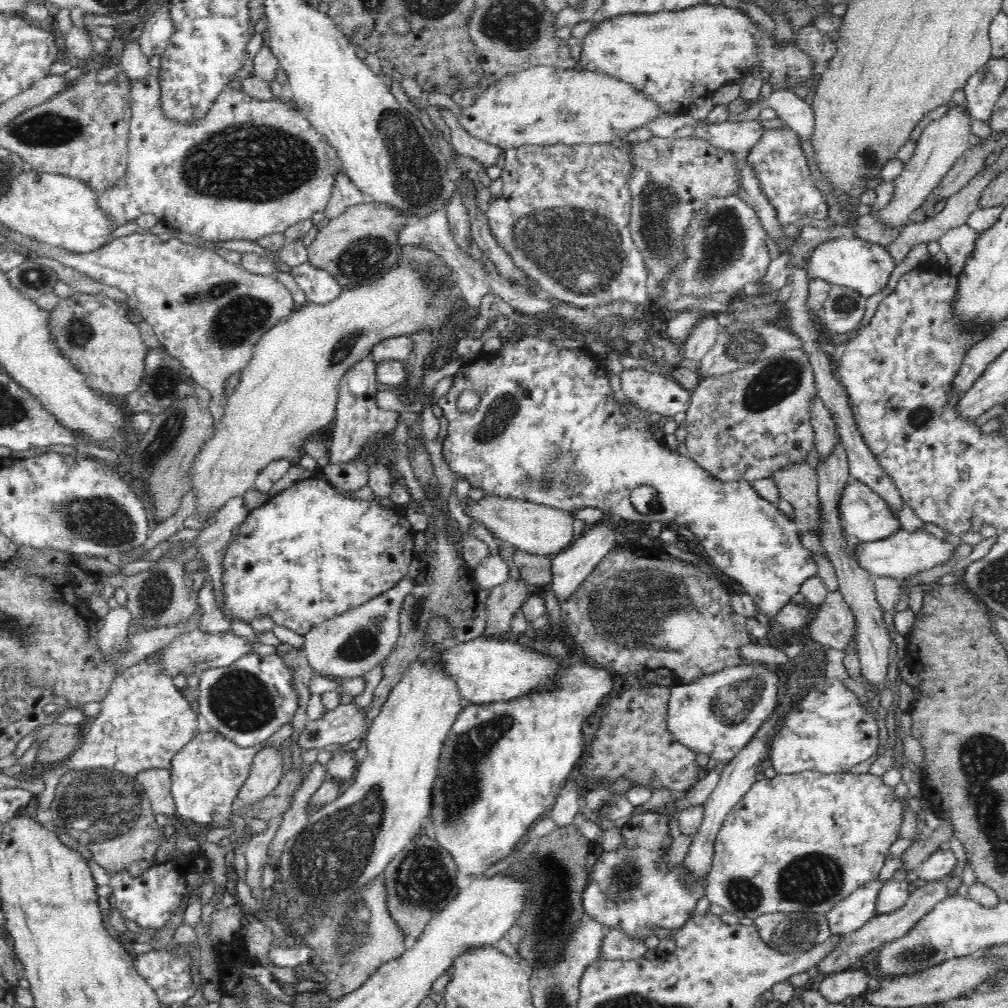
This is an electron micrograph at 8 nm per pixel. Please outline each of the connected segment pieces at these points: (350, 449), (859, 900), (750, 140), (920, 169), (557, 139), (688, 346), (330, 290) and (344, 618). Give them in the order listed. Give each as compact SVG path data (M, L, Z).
M370 353L360 362L354 364L346 374L342 375L337 396L337 409L335 410L334 422L336 427L332 430L332 444L328 451L330 463L348 462L360 455L364 444L370 438L381 436L382 434L393 435L398 428L398 414L396 410L386 412L376 405L376 395L378 392L376 368L377 360Z
M874 877L837 902L826 913L830 932L841 935L854 932L876 916L876 902L884 884L884 880Z
M700 120L696 128L696 137L708 140L716 148L725 152L739 152L748 154L748 152L760 142L764 137L765 127L758 120L750 122L721 122L706 127L704 121Z
M953 106L947 116L932 122L923 131L918 140L916 153L908 163L904 164L901 174L892 181L894 195L890 202L878 211L878 218L882 218L883 222L891 226L901 226L901 232L906 228L909 217L920 208L927 196L938 186L942 177L971 146L968 139L972 129L971 122L967 110L960 111Z
M534 67L515 75L508 75L501 82L491 85L472 109L462 111L459 122L476 138L502 148L505 152L512 148L532 145L603 144L617 143L632 130L648 127L652 122L675 112L667 112L644 92L616 77L597 73L588 69L561 69L558 67Z
M704 315L698 322L687 340L683 342L683 358L702 360L703 356L715 345L719 335L719 324L715 315Z
M307 262L295 264L289 273L294 277L298 288L305 293L307 302L310 304L324 306L336 300L344 290L343 286L325 270L314 268Z
M408 576L383 596L370 600L367 604L362 604L359 608L352 608L352 610L348 610L348 612L344 612L342 615L325 620L323 624L312 627L312 630L304 636L306 641L302 650L307 657L309 665L313 669L313 673L334 677L362 676L385 661L399 640L400 612L402 611L405 599L410 595L412 588L414 588L414 584L415 580L412 580Z

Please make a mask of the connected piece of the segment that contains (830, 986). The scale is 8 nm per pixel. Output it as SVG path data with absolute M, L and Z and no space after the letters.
M866 969L830 973L815 986L828 1002L842 1003L850 996L856 997L867 990L869 976Z

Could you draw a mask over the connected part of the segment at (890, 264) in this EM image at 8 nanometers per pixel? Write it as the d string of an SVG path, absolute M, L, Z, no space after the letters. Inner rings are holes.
M856 237L826 240L824 244L820 244L813 253L809 254L805 264L810 278L821 278L830 285L853 288L866 299L876 296L878 292L886 288L896 268L894 256L885 246Z

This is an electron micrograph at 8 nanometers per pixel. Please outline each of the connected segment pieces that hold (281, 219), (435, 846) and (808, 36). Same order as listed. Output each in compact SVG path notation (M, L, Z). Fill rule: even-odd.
M153 71L146 76L141 76L140 80L136 80L133 84L131 89L131 116L128 164L125 173L112 186L97 192L96 195L98 208L112 221L114 230L120 229L121 226L126 226L128 222L136 220L142 214L154 214L158 221L165 225L178 228L184 233L203 238L206 241L245 240L256 242L259 238L278 232L284 233L292 224L304 222L308 218L312 219L316 212L324 211L330 199L333 184L336 182L336 174L338 174L339 170L342 172L340 161L338 161L338 157L332 151L332 147L312 128L312 125L302 115L295 102L257 100L252 98L252 96L248 96L242 89L227 87L218 94L216 102L212 103L212 108L208 110L208 114L200 120L173 120L164 111L159 75L156 71Z
M421 831L402 852L392 857L384 872L390 915L405 932L406 949L412 948L416 937L420 936L432 916L447 907L459 891L456 886L456 863L436 839ZM448 876L452 876L452 880L448 880Z
M812 22L800 27L794 34L794 40L815 60L815 70L820 75L837 51L836 39L820 31Z

